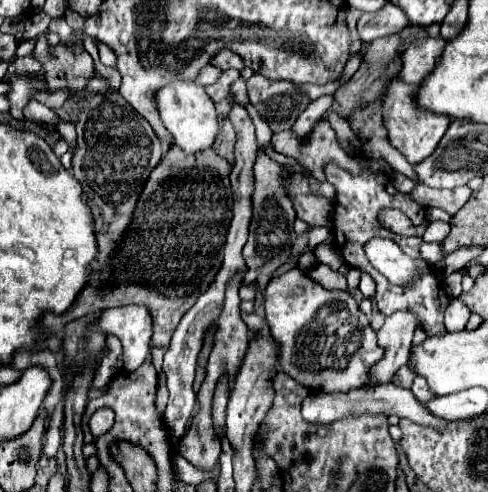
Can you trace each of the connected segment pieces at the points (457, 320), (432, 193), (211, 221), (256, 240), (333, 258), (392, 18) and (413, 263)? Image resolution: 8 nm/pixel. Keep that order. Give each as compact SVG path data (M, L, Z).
M452 298L450 306L446 308L446 320L444 320L446 330L448 332L464 330L468 318L470 318L470 310L464 306L464 302L460 302L458 298Z
M416 186L414 192L410 194L412 200L418 200L418 204L422 206L430 206L430 208L442 208L448 214L456 214L466 200L470 200L472 190L468 186L460 186L454 190L432 190L428 186Z
M172 144L150 172L142 196L138 198L134 220L124 232L118 248L110 254L108 278L100 282L100 272L92 270L90 282L82 288L66 314L42 314L38 322L40 334L52 336L68 322L96 310L142 304L152 316L154 346L166 350L178 320L194 306L198 296L208 290L208 284L222 264L222 248L232 218L228 174L230 164L212 148L190 156Z
M258 148L258 160L254 162L254 196L252 196L252 208L254 218L250 220L250 236L244 246L244 260L248 266L248 274L244 276L246 284L252 284L254 280L262 276L272 276L290 256L290 250L298 238L298 234L292 230L296 212L290 204L290 196L282 192L282 180L278 180L278 164L272 160L264 148Z
M318 244L314 248L314 256L320 264L330 264L334 270L338 270L342 266L342 256L338 256L338 252L330 246L330 244Z
M386 2L378 12L362 14L356 24L356 30L358 30L360 40L370 44L372 40L376 40L380 36L390 36L394 32L400 32L406 24L408 24L406 14L400 8L396 8L394 4Z
M372 238L366 244L366 256L370 264L394 284L408 284L414 272L430 268L428 262L406 256L398 244L384 238Z

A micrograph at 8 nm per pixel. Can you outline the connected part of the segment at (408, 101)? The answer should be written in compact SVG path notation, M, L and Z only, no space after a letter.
M396 78L388 86L388 96L384 98L382 106L384 106L384 124L388 128L390 144L394 144L394 148L398 148L410 164L420 164L422 160L426 160L426 156L432 156L434 148L438 146L440 138L444 136L450 124L450 118L416 108L414 94L416 94L416 86L408 86Z

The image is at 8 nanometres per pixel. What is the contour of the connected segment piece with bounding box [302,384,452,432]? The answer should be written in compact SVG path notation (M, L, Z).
M378 384L374 388L358 388L358 390L336 392L336 394L326 394L326 392L314 394L314 392L310 392L302 402L302 418L312 422L312 424L330 424L330 422L340 420L344 416L354 416L354 414L364 414L364 412L370 412L370 414L382 412L386 416L396 414L398 418L412 420L414 424L420 424L420 426L436 428L438 432L446 430L452 424L450 420L446 422L440 416L434 416L432 412L428 412L428 408L412 394L412 390L400 388L400 386L394 386L394 384Z

